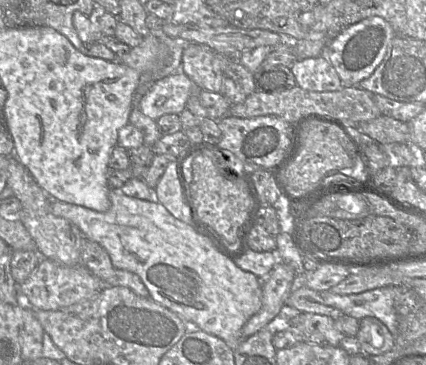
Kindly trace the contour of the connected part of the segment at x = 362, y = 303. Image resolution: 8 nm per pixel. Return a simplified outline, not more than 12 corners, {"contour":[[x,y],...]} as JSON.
{"contour":[[396,286],[358,294],[321,291],[324,303],[358,320],[375,317],[392,334]]}

